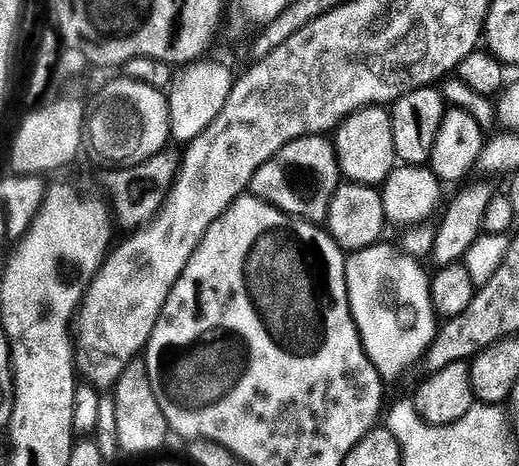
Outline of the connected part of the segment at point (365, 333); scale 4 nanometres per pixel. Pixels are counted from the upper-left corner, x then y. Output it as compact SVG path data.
M378 242L372 248L354 252L345 262L349 309L367 358L377 367L382 381L397 380L408 368L420 365L439 331L429 293L430 277L418 261L404 251Z

